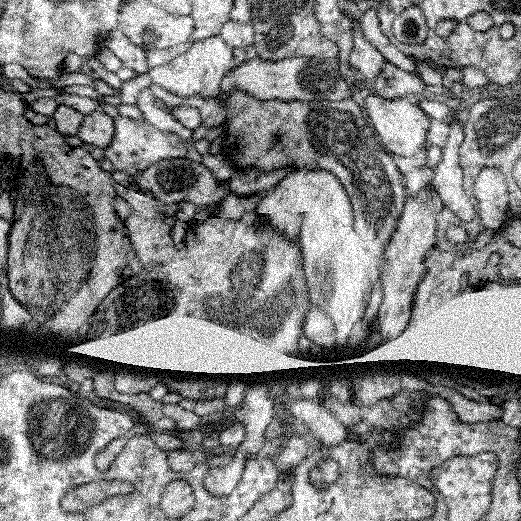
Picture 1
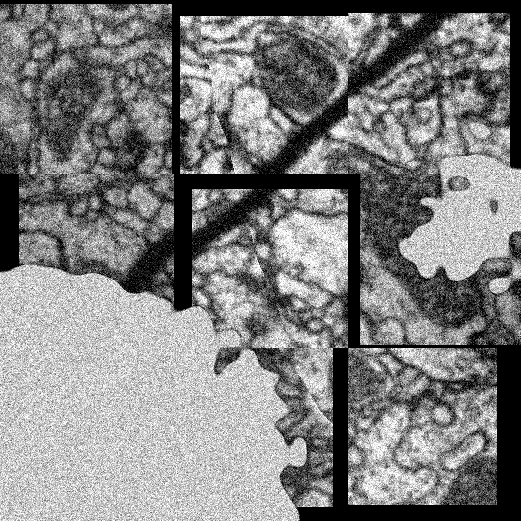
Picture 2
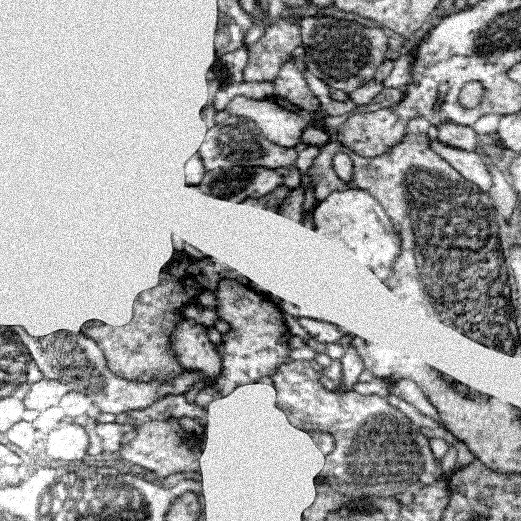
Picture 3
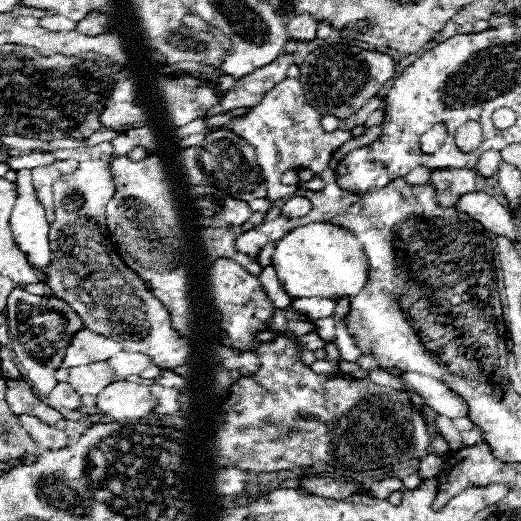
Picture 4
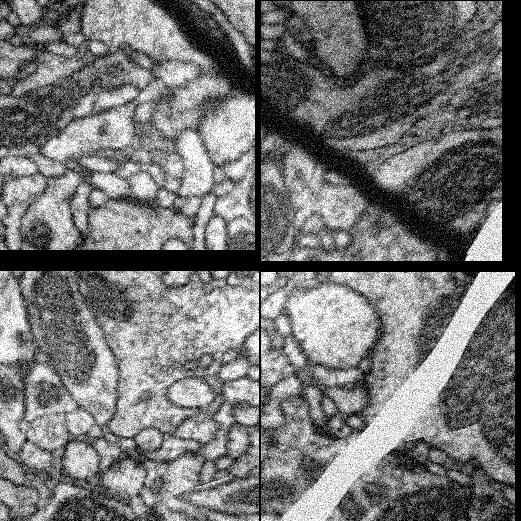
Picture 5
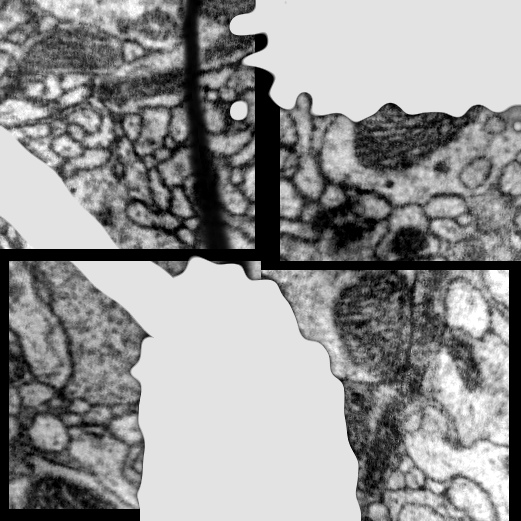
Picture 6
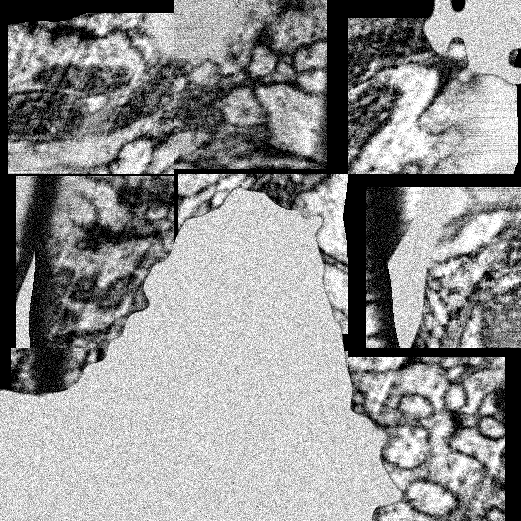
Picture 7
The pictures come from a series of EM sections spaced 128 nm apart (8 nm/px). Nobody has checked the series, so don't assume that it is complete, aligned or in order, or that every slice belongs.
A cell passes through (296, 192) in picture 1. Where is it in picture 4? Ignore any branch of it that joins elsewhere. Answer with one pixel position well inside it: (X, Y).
(319, 260)

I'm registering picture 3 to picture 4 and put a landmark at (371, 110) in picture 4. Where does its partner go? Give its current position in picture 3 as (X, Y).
(372, 85)

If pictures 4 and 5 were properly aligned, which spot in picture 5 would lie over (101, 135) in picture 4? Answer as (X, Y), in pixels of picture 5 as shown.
(68, 161)

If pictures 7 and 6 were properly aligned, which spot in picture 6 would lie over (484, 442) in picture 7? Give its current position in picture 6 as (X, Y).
(178, 223)

